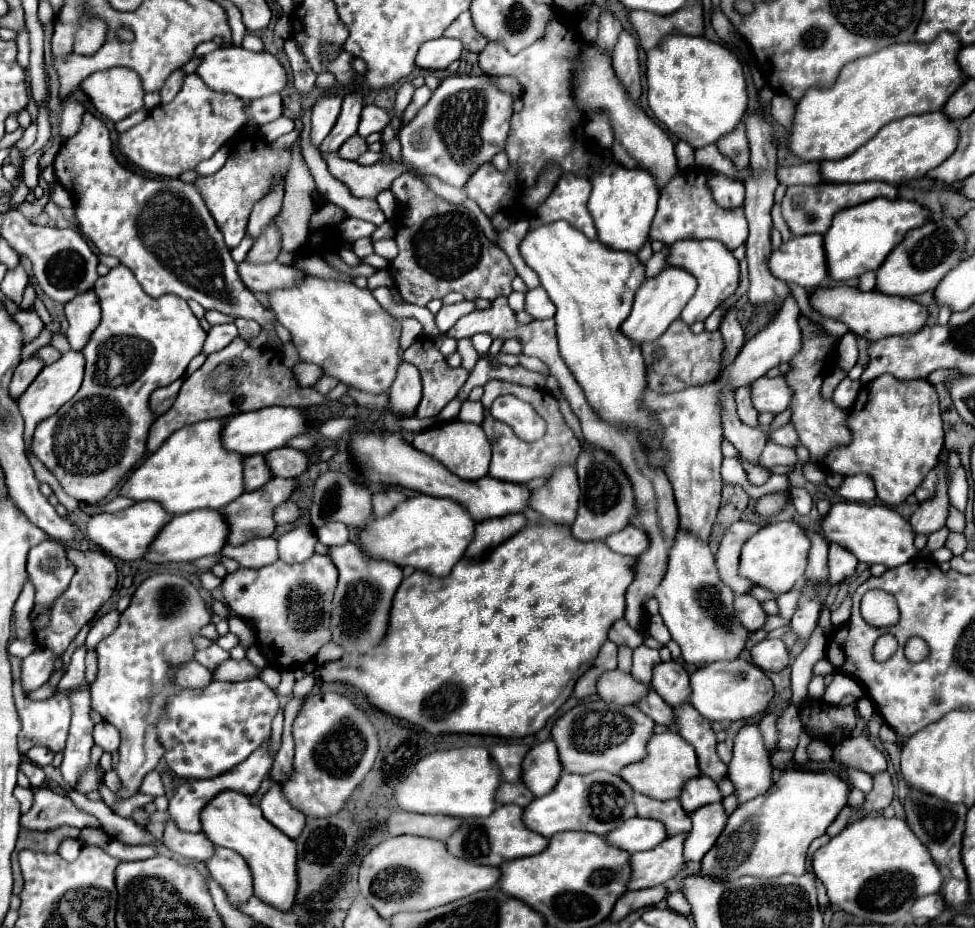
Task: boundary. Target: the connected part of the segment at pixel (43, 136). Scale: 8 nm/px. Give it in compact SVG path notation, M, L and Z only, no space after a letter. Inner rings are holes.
M50 96L47 101L39 107L38 116L36 119L37 124L37 136L35 143L24 153L24 157L30 157L30 155L36 153L39 149L43 149L50 139L51 133L51 123L50 123L50 109L49 101Z

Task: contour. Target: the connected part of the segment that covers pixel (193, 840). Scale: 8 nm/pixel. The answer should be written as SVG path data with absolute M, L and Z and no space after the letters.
M172 821L166 823L166 831L162 841L174 849L176 853L196 859L196 861L208 861L214 855L214 843L206 839L204 833L186 833L180 831Z

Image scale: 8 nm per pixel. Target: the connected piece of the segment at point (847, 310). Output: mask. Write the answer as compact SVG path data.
M828 287L828 289L818 289L812 297L810 297L810 305L826 315L832 317L836 321L842 321L844 325L848 325L848 329L858 335L864 337L868 341L880 341L884 337L892 337L892 335L908 335L908 333L918 333L918 329L922 329L928 321L928 307L906 299L906 297L892 297L892 295L884 295L878 291L858 291L856 287Z

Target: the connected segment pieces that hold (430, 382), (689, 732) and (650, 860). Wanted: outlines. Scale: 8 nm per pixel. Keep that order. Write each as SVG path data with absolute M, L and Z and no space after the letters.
M422 337L416 343L412 343L402 353L402 357L404 357L404 361L416 365L418 371L420 371L420 375L422 375L424 391L422 391L422 401L416 407L416 417L420 417L420 419L424 419L424 417L436 417L458 395L458 391L462 389L462 385L466 383L466 379L470 375L466 369L452 369L452 367L448 367L446 361L444 361L444 355L436 349L434 341L428 339L428 337Z
M690 703L674 709L674 717L678 717L678 733L694 745L702 773L714 781L720 781L726 775L726 765L716 753L716 741L710 721L706 721Z
M678 833L678 837L670 837L650 851L634 853L630 861L632 879L628 883L628 889L654 887L682 873L682 869L686 867L686 859L682 853L684 841L686 833Z

